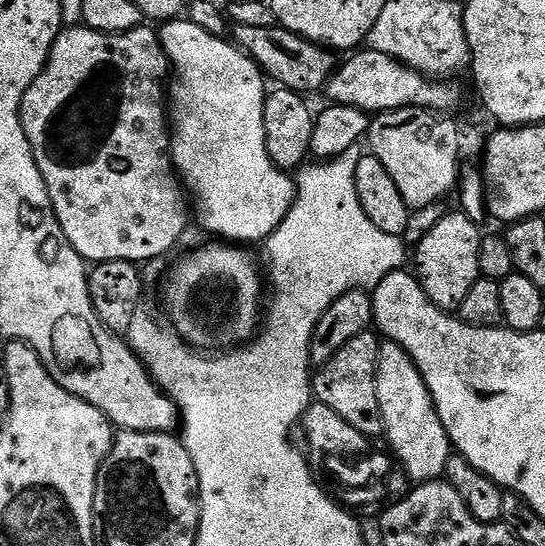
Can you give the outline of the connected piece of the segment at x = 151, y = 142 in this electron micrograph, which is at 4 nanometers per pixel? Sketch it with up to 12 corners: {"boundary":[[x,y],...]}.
{"boundary":[[64,27],[19,107],[61,230],[187,228],[158,31]]}

